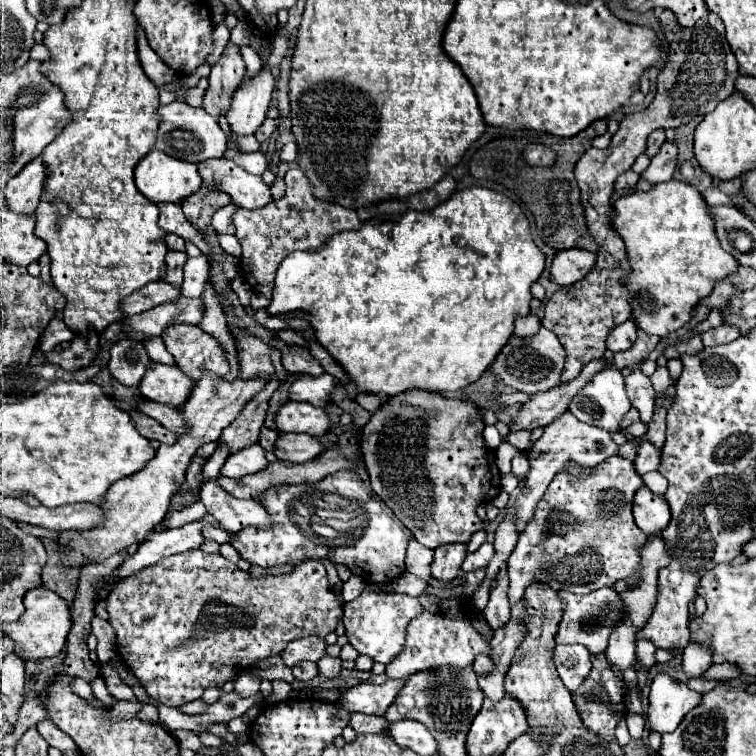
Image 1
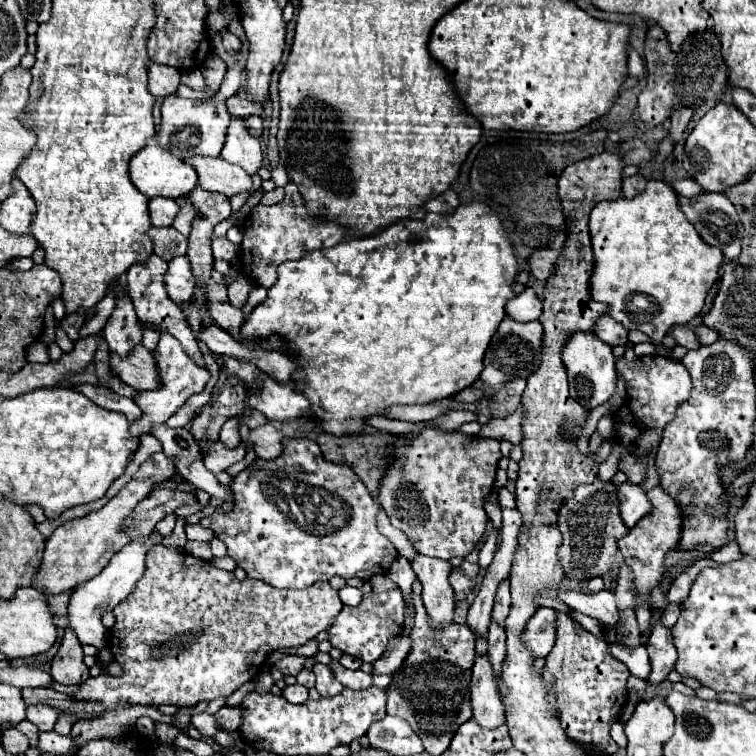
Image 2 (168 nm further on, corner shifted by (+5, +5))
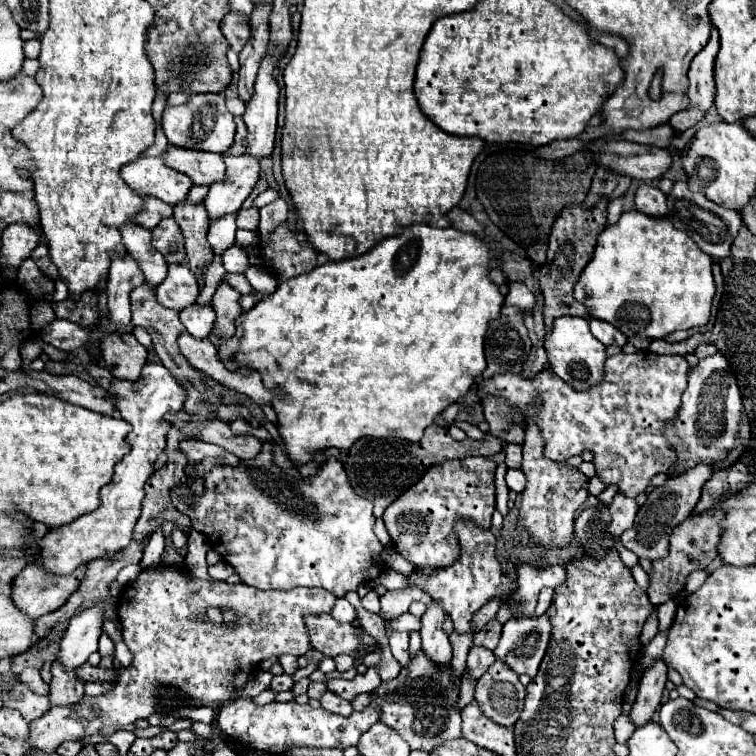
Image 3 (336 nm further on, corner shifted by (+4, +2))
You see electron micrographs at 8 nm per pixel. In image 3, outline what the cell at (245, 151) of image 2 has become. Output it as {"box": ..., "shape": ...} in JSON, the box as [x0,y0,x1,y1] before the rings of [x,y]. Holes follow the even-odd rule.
{"box":[203,153,261,223],"shape":[[[247,153],[239,157],[225,155],[225,165],[227,177],[221,183],[213,183],[203,201],[211,223],[229,213],[237,213],[243,207],[243,201],[253,191],[261,171],[259,161]]]}

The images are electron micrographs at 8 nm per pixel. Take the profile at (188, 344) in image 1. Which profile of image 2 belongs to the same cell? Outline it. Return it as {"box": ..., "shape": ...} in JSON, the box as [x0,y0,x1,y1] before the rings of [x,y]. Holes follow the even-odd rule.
{"box":[130,332,210,436],"shape":[[[162,332],[162,334],[160,334],[160,342],[158,342],[158,346],[156,346],[156,350],[154,350],[154,358],[156,358],[156,364],[158,364],[158,370],[160,370],[162,386],[160,386],[160,390],[140,392],[140,396],[134,400],[134,402],[140,406],[140,410],[144,412],[144,418],[140,418],[138,422],[134,422],[134,424],[130,426],[132,436],[148,434],[148,430],[150,430],[154,424],[166,422],[192,394],[202,392],[204,386],[206,386],[208,380],[210,380],[208,368],[198,366],[196,362],[192,362],[192,358],[184,352],[184,348],[180,346],[180,342],[178,342],[172,334],[168,334],[168,332]]]}

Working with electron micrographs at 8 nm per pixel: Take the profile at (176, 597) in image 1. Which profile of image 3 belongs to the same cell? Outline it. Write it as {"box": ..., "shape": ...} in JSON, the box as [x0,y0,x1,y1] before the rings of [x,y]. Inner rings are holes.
{"box":[29,565,335,753],"shape":[[[159,565],[139,573],[139,577],[125,585],[119,593],[117,601],[117,621],[121,623],[121,633],[125,645],[133,653],[133,663],[127,669],[119,671],[117,681],[111,691],[103,693],[95,699],[81,699],[73,707],[51,707],[41,719],[29,723],[29,749],[41,753],[53,753],[63,741],[81,741],[83,737],[99,733],[103,725],[131,725],[137,719],[147,719],[151,713],[159,713],[159,691],[171,687],[185,695],[189,705],[227,705],[237,697],[239,689],[247,683],[247,679],[257,671],[259,663],[269,657],[279,657],[283,653],[291,653],[295,657],[305,655],[311,649],[309,633],[303,623],[303,617],[309,613],[329,613],[335,603],[335,597],[325,589],[309,589],[295,587],[289,591],[261,591],[249,587],[245,583],[225,583],[225,581],[201,581],[197,577],[187,577],[181,567]],[[207,607],[229,607],[237,613],[239,625],[229,629],[227,625],[215,627],[207,617]],[[91,705],[99,705],[99,715],[95,717]]]}

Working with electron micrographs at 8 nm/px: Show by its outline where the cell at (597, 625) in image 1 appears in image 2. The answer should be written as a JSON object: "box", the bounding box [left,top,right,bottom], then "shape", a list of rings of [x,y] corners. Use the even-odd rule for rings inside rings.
{"box":[524,608,556,656],"shape":[[[538,608],[538,612],[530,618],[524,630],[524,644],[528,644],[530,652],[538,656],[546,656],[554,648],[556,640],[556,610],[554,608]]]}

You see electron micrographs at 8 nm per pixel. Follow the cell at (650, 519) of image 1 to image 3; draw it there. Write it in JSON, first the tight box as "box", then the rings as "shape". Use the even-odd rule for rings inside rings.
{"box":[609,493,639,537],"shape":[[[617,493],[617,495],[613,497],[613,503],[609,505],[609,513],[611,513],[609,531],[611,531],[611,535],[619,537],[623,531],[627,531],[629,527],[633,527],[637,509],[639,509],[639,507],[637,507],[635,499],[629,499],[629,497]]]}

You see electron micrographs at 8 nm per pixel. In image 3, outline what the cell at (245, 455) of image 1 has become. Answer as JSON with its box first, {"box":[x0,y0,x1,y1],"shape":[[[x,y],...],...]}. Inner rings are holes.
{"box":[179,439,239,471],"shape":[[[183,439],[179,443],[179,449],[183,451],[183,455],[187,457],[187,467],[193,471],[195,463],[199,463],[201,459],[205,457],[221,457],[225,459],[225,463],[229,465],[235,465],[239,459],[231,453],[227,453],[225,449],[217,447],[217,445],[211,445],[211,443],[203,443],[203,441],[197,441],[197,439]]]}

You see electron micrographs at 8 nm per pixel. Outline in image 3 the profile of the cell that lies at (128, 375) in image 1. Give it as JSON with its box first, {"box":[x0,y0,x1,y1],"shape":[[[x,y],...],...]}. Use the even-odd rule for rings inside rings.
{"box":[107,255,145,333],"shape":[[[113,255],[113,263],[107,275],[107,305],[109,305],[109,321],[117,333],[131,333],[131,309],[129,309],[129,293],[133,287],[141,287],[145,281],[139,263],[133,255]]]}

